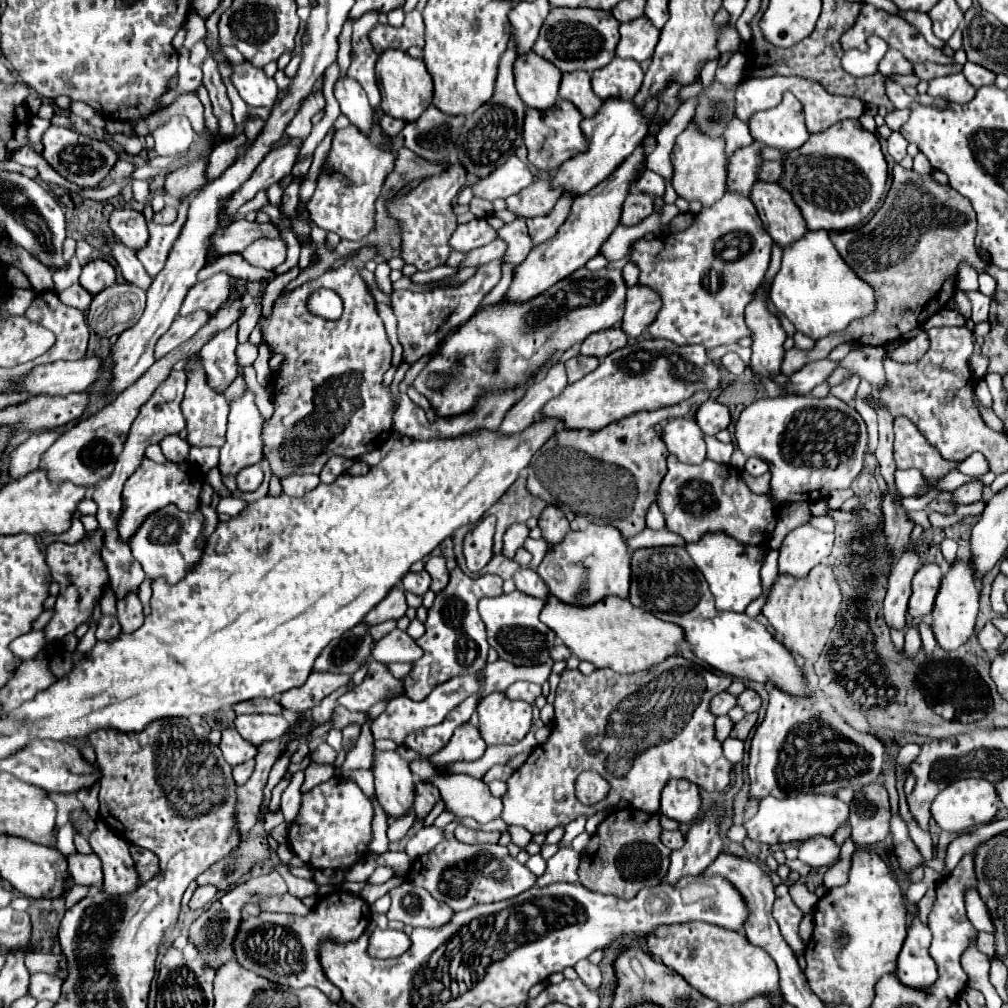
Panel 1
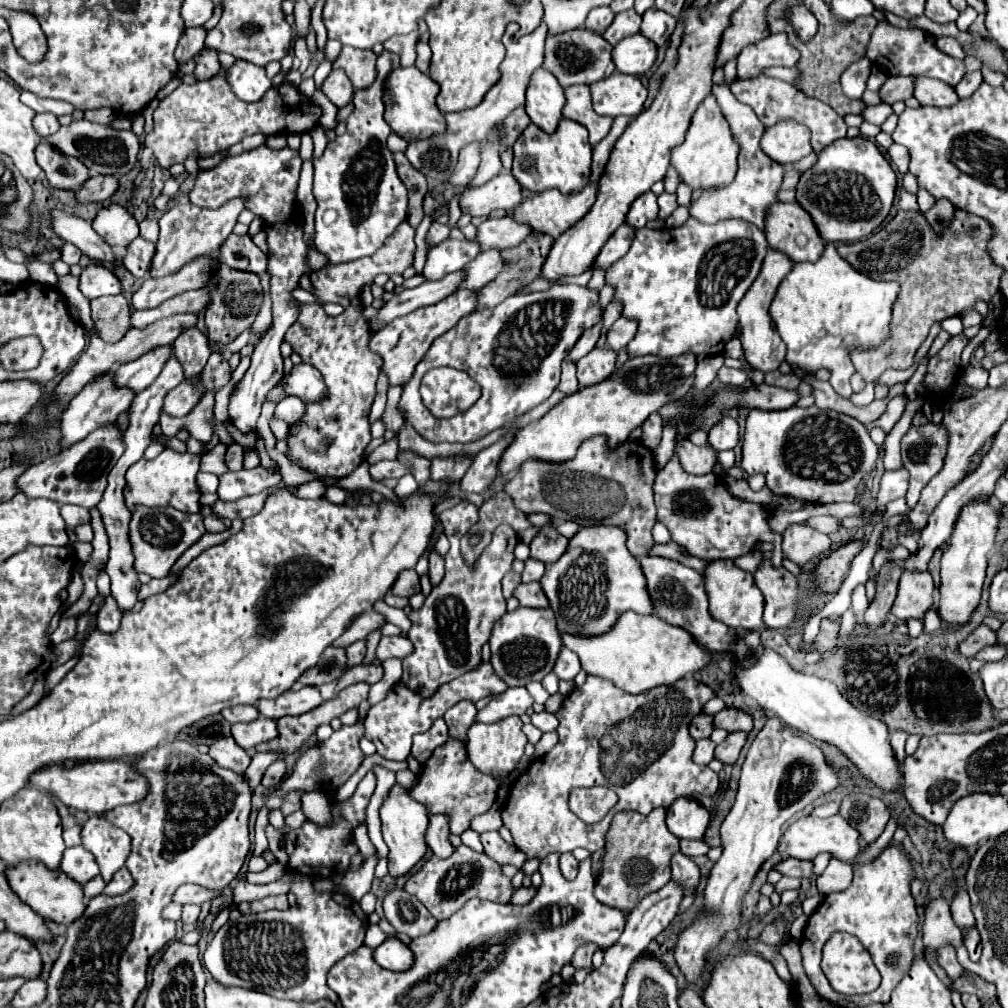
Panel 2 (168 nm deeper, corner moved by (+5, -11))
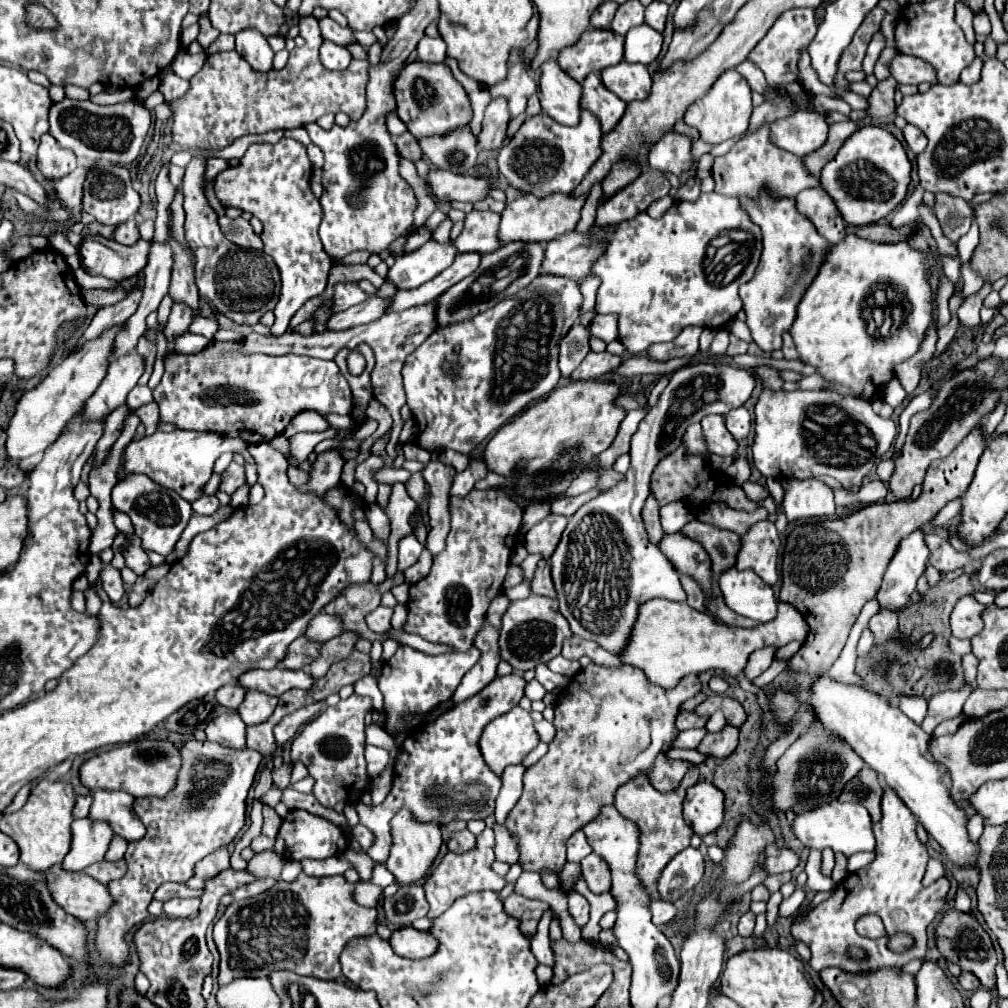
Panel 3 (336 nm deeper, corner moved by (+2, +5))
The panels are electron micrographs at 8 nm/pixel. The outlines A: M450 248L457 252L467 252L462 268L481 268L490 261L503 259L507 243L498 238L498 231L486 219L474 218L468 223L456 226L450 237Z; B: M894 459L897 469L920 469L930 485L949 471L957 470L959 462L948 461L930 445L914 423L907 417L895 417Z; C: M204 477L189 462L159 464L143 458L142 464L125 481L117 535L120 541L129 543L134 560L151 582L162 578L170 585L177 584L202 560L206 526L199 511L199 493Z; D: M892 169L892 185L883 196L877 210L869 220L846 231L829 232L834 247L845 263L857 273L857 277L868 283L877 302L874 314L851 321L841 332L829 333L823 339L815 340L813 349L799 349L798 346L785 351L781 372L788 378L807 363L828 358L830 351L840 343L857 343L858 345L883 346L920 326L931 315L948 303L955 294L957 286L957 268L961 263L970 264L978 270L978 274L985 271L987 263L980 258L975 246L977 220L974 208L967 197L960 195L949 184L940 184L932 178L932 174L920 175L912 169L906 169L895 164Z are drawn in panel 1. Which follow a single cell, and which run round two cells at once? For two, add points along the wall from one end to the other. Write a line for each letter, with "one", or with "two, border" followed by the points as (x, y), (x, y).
A: two, border (497, 238), (482, 245), (467, 252)
B: one
C: two, border (198, 510), (187, 512), (174, 504), (159, 508), (141, 523), (129, 542)
D: one

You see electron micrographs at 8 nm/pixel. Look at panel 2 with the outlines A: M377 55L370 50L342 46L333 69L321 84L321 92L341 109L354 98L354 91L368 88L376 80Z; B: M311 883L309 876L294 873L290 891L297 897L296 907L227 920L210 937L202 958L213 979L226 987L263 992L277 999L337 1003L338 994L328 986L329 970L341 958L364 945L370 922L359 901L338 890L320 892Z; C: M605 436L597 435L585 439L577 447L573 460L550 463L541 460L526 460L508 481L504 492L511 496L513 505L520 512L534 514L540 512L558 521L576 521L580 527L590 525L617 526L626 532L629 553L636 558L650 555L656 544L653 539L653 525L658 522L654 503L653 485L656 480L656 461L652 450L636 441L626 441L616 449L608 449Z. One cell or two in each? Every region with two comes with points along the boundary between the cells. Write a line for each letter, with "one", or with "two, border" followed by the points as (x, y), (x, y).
A: two, border (333, 69), (340, 68), (355, 89)
B: one
C: one

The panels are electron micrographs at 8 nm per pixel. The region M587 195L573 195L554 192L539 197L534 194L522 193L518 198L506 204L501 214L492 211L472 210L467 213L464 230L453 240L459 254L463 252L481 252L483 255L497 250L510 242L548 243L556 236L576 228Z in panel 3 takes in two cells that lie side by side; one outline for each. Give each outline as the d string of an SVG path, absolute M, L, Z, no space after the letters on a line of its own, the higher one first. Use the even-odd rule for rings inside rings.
M554 192L544 197L527 193L520 194L512 202L508 202L502 210L499 225L499 247L517 241L545 244L561 233L575 229L586 198L587 195L563 194L561 192Z
M473 209L465 218L464 230L453 240L459 254L481 252L484 255L498 249L501 214Z

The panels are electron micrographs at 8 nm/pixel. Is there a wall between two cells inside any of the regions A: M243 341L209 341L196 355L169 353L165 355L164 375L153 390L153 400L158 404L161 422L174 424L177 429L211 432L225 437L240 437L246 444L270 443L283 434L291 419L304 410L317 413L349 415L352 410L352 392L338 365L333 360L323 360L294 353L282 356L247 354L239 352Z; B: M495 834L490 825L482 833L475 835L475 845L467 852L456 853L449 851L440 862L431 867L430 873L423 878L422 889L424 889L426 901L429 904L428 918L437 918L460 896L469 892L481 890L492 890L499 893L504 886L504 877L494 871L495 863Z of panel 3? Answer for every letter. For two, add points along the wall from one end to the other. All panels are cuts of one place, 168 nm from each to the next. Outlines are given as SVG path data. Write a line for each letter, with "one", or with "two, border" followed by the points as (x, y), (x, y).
A: one
B: one

